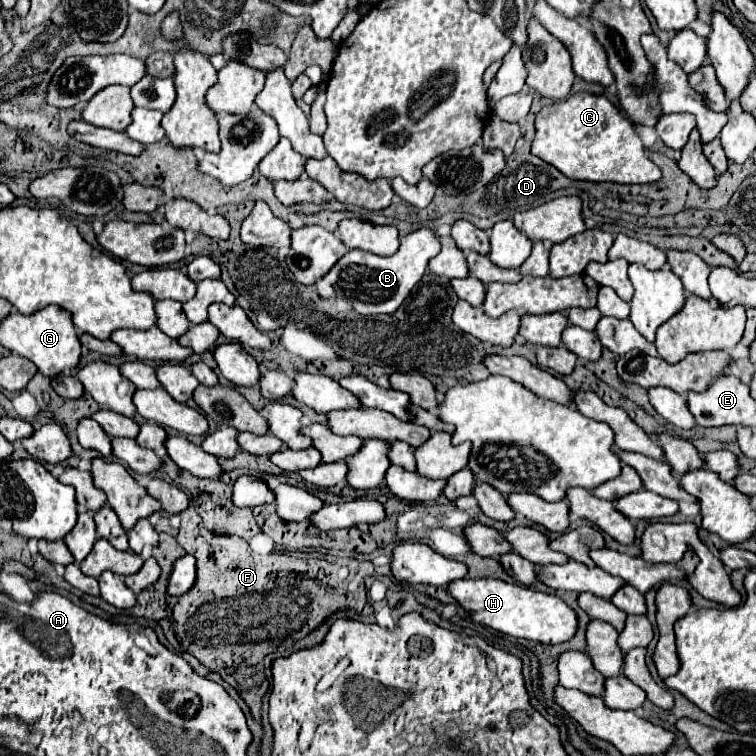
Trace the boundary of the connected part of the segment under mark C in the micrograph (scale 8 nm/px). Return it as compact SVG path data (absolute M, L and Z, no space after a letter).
M576 93L564 101L544 107L536 115L536 137L532 153L554 165L570 179L582 181L612 181L612 183L654 183L662 171L646 157L634 125L604 97Z

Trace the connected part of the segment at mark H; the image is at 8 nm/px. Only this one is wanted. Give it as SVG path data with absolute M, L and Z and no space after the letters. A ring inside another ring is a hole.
M460 579L450 583L448 591L476 623L512 637L554 645L572 639L578 631L578 615L560 597L552 593L542 593L500 579Z

